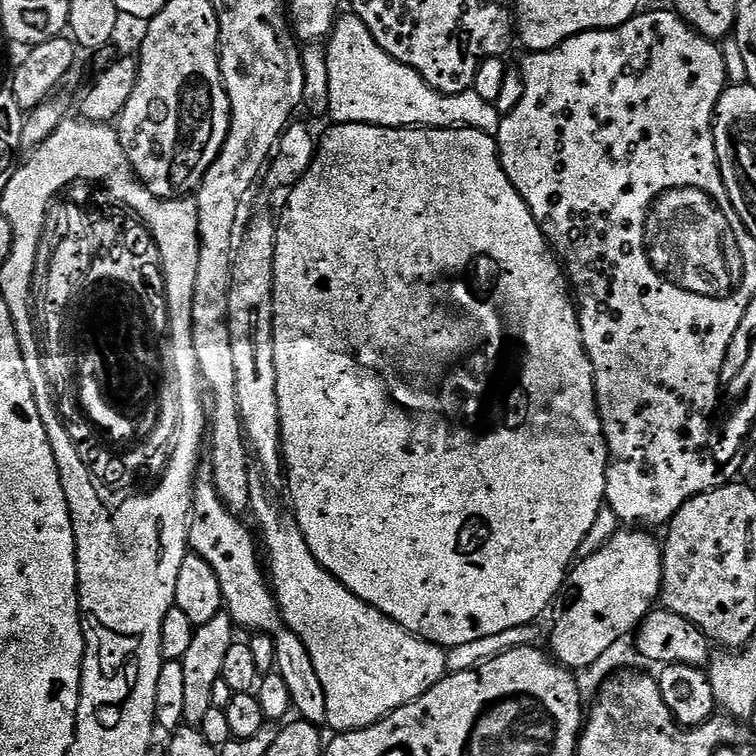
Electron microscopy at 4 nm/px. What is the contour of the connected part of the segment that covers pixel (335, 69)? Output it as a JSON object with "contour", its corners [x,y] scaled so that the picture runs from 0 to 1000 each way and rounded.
{"contour":[[[470,24],[446,25],[433,54],[431,67],[435,93],[433,152],[439,153],[440,165],[492,164],[497,169],[626,169],[648,181],[655,181],[661,173],[664,149],[655,138],[632,130],[632,124],[623,119],[604,127],[586,127],[566,112],[549,93],[511,71],[511,66],[500,61],[484,33]]]}

